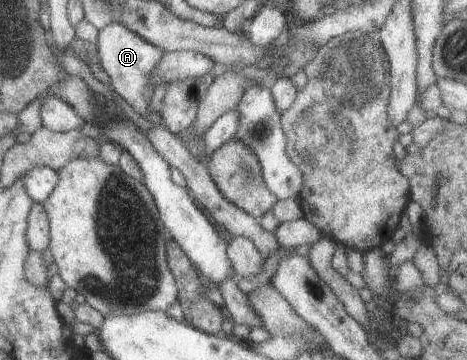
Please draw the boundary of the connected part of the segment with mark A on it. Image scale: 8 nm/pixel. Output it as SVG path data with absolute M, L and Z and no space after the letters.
M114 23L98 30L95 55L99 67L110 80L110 91L119 95L136 114L149 115L152 112L149 108L149 101L155 88L149 83L149 77L151 77L151 71L156 69L164 52L159 47L146 43L135 33L127 31L123 25Z

